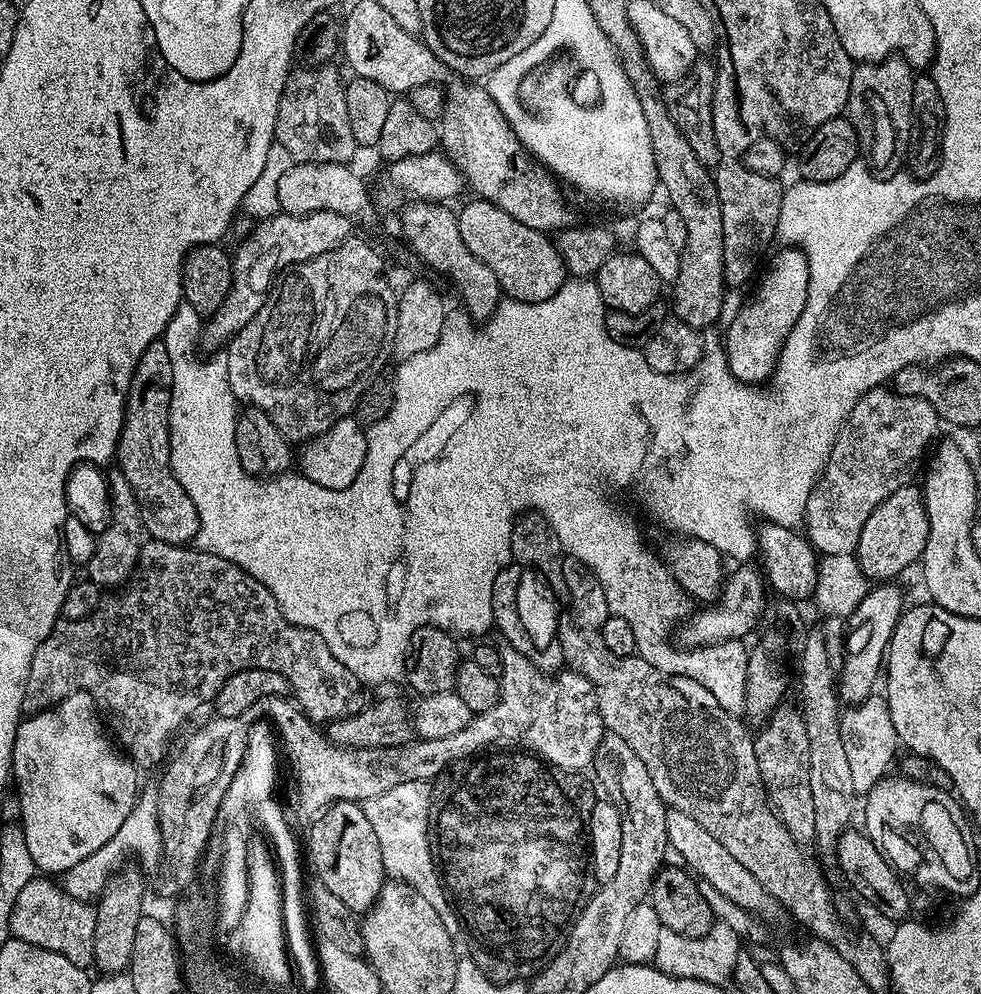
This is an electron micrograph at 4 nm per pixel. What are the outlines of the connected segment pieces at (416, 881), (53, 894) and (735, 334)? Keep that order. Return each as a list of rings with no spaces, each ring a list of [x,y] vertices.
[[[406,784],[398,788],[394,786],[393,789],[386,790],[385,793],[375,798],[363,801],[361,808],[366,818],[369,819],[374,834],[377,835],[385,873],[391,879],[408,884],[422,893],[424,897],[435,901],[436,907],[445,907],[449,901],[440,898],[442,888],[439,873],[430,866],[428,852],[426,852],[426,840],[424,840],[426,796],[428,796],[428,790],[422,784]]]
[[[35,878],[19,891],[13,913],[10,914],[9,930],[15,939],[54,950],[54,954],[62,954],[62,958],[74,962],[74,966],[87,969],[93,963],[96,921],[93,905],[66,894],[63,887],[52,880],[55,879]]]
[[[784,246],[779,250],[781,252],[773,254],[768,269],[759,273],[760,285],[737,310],[736,317],[728,324],[728,333],[722,339],[728,368],[742,384],[760,386],[771,377],[782,346],[806,306],[810,286],[810,266],[806,254],[796,246]]]

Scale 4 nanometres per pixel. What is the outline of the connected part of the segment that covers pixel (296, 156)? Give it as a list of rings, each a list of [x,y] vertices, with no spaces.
[[[336,66],[301,67],[288,73],[288,81],[282,90],[282,102],[278,102],[275,143],[286,146],[293,161],[302,164],[348,164],[351,156],[358,152],[354,133],[350,130],[350,117],[346,114],[344,86],[345,81],[340,80]]]

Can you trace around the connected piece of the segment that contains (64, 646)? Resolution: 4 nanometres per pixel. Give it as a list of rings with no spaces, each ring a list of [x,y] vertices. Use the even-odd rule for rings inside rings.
[[[149,539],[140,545],[140,557],[136,563],[136,571],[132,573],[126,586],[105,595],[101,599],[100,605],[86,618],[81,620],[61,619],[52,629],[52,633],[40,643],[38,650],[34,650],[34,658],[30,662],[30,674],[26,678],[26,690],[22,698],[22,713],[43,712],[44,709],[62,702],[75,692],[90,694],[90,698],[94,698],[101,717],[106,721],[111,735],[123,737],[124,743],[132,749],[132,763],[138,762],[152,770],[156,768],[155,764],[160,759],[162,759],[161,761],[165,759],[164,750],[168,746],[168,735],[178,731],[183,726],[184,719],[194,715],[203,704],[211,705],[216,699],[222,682],[226,682],[226,678],[230,678],[238,670],[246,670],[247,668],[274,670],[278,674],[282,674],[282,678],[288,680],[288,687],[296,703],[303,708],[304,713],[313,722],[320,726],[327,726],[334,720],[352,716],[355,712],[361,712],[366,706],[363,692],[365,689],[362,687],[360,679],[350,670],[346,670],[346,666],[342,666],[342,662],[338,662],[338,658],[334,658],[334,654],[330,654],[330,646],[326,646],[322,634],[290,623],[282,614],[274,594],[270,594],[270,590],[266,590],[266,586],[262,586],[262,582],[258,582],[253,576],[246,574],[246,570],[242,570],[234,562],[230,562],[226,558],[218,558],[209,552],[201,552],[195,546],[167,544],[161,540]]]

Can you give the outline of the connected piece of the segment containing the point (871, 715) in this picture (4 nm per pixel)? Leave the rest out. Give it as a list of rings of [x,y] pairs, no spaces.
[[[873,694],[866,697],[861,704],[845,707],[840,718],[840,730],[847,761],[850,764],[854,790],[857,794],[866,794],[880,779],[889,775],[888,767],[891,764],[893,767],[898,756],[898,741],[887,699],[883,695]]]

